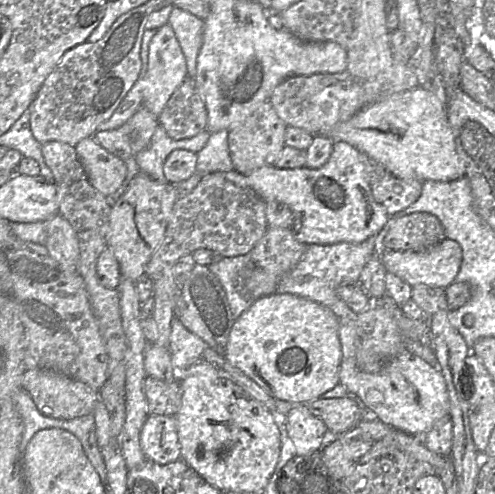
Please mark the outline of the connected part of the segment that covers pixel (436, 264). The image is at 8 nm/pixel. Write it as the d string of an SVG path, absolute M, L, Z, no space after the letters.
M445 239L431 248L419 252L386 250L380 261L387 272L396 275L411 287L424 284L445 290L454 283L459 272L462 264L462 249L456 241Z

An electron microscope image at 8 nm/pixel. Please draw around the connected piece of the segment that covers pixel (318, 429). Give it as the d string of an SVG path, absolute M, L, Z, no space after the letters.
M303 404L291 408L285 417L285 425L298 456L321 450L329 438L325 423Z

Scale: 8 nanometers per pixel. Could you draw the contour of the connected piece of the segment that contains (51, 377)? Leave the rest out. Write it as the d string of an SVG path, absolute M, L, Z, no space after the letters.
M29 369L23 376L22 388L25 389L39 411L50 418L71 420L94 412L99 400L99 390L47 369Z

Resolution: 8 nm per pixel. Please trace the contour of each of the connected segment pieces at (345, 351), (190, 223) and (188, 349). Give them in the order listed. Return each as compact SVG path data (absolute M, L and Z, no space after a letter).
M354 317L341 320L339 340L342 351L339 384L360 402L368 414L413 436L423 436L438 419L449 414L446 383L438 367L406 350L378 372L361 371L356 363Z
M216 171L205 175L186 196L179 196L169 220L163 241L149 260L145 274L165 289L177 305L180 286L174 278L178 260L198 249L215 251L223 257L250 253L268 229L266 202L247 183L246 175L237 171Z
M174 316L168 349L173 366L178 373L183 372L195 362L202 360L202 354L208 347L207 343L187 330L180 320Z

